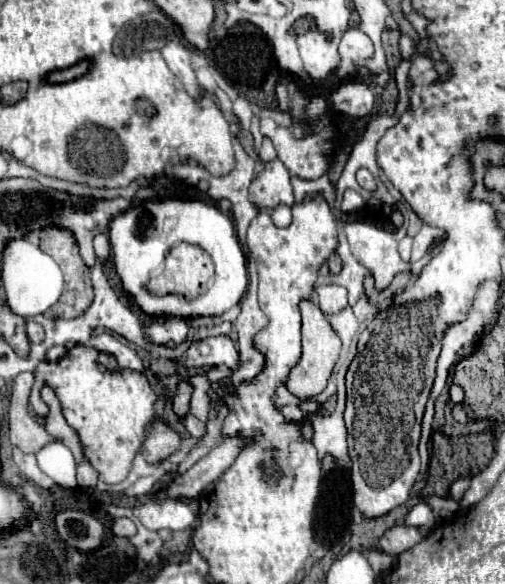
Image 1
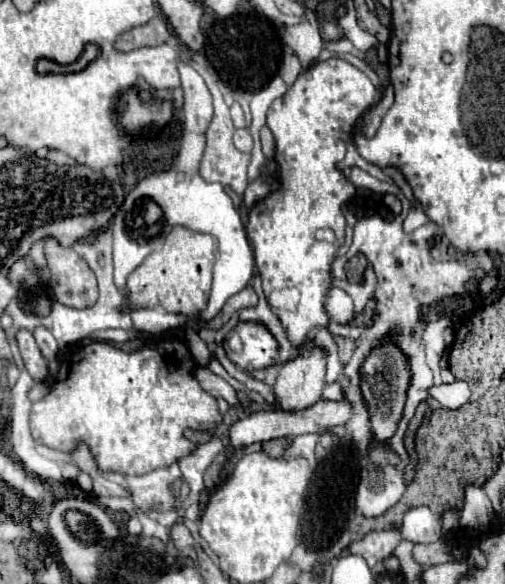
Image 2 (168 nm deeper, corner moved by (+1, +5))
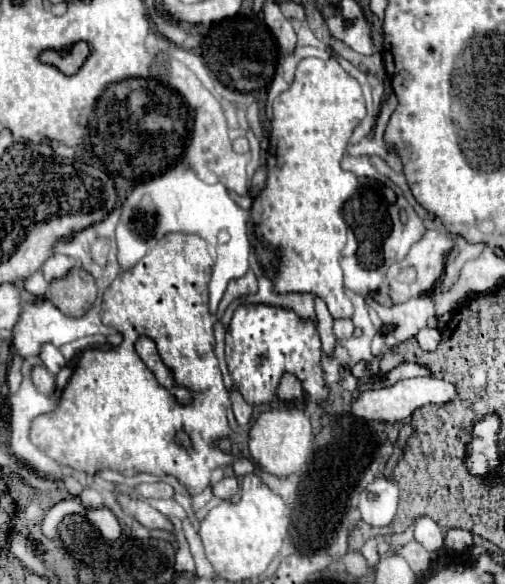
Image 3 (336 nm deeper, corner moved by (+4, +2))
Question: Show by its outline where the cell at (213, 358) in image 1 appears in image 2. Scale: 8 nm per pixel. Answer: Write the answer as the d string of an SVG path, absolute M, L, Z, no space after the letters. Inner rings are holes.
M238 323L236 333L242 339L242 353L226 353L234 365L252 371L270 367L278 359L278 345L262 325Z

